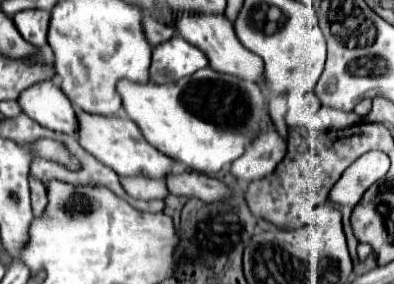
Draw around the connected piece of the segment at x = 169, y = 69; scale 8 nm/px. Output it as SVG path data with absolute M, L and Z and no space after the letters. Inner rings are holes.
M175 33L171 41L163 41L163 45L153 47L149 81L175 83L177 79L187 77L203 67L207 67L207 57L199 53L197 47L193 47L189 41Z

